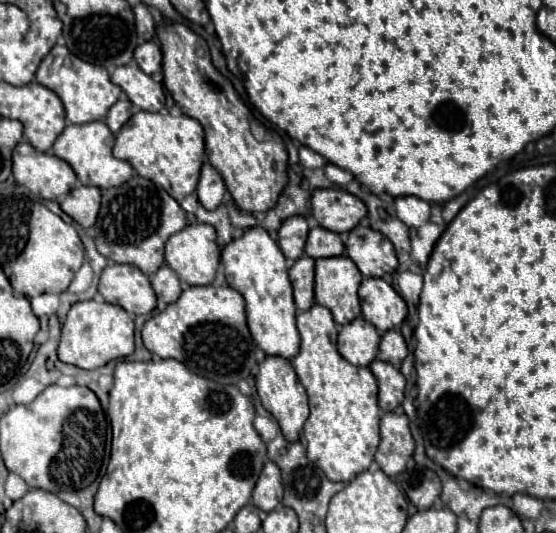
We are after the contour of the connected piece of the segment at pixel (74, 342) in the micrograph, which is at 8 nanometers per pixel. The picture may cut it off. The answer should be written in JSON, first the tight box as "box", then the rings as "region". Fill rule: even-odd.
{"box":[59,300,135,370],"region":[[[96,300],[77,302],[71,306],[63,322],[63,334],[59,342],[59,360],[79,368],[95,370],[105,366],[111,360],[127,358],[135,350],[133,328],[135,326],[131,316],[121,306]]]}

